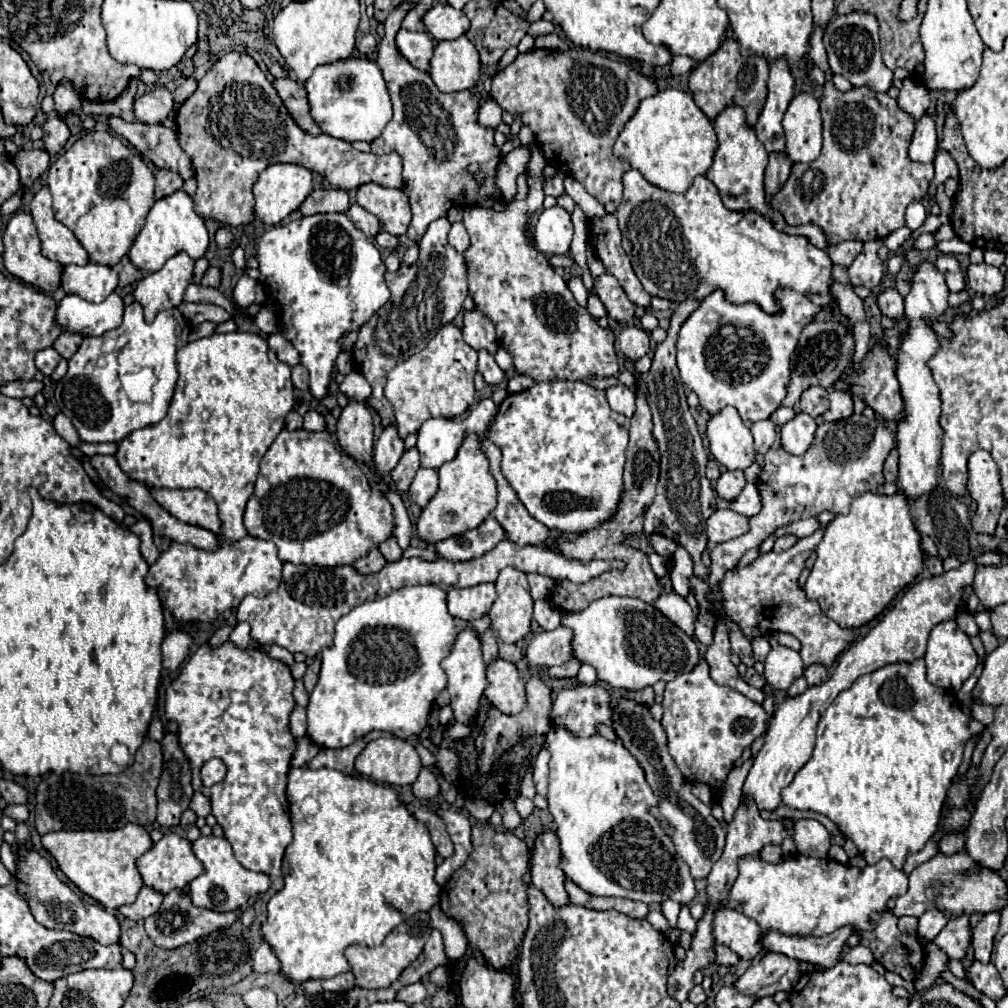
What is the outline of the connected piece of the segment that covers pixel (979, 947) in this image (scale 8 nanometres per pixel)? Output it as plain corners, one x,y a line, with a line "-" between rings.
988,912
972,930
972,948
976,960
990,962
990,952
998,926
1000,926
1000,912

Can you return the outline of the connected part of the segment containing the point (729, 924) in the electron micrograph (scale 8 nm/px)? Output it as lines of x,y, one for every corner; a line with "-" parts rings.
728,906
716,910
712,936
716,942
730,946
730,950
734,950
740,958
746,960
752,960
762,952
758,944
762,936
762,928
742,912
736,912

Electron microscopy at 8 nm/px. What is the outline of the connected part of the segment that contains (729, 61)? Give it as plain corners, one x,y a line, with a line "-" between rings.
726,40
720,44
720,48
708,56
704,62
700,62
692,72
688,80
688,88
700,106
700,110
714,122
716,116
728,108
728,106
740,106
746,114
746,124
752,128
760,116
760,110
766,102
766,82
768,82
768,62
758,56
744,58
738,50
738,44
734,40

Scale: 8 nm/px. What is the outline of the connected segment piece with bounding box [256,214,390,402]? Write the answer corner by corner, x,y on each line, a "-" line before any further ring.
314,214
268,230
260,238
256,260
260,262
260,282
266,286
268,296
276,300
282,336
298,350
302,366
310,374
310,392
314,400
322,402
328,396
334,360
342,350
344,334
366,324
366,320
390,298
390,290
384,282
386,268
382,266
378,248
350,222
346,214

